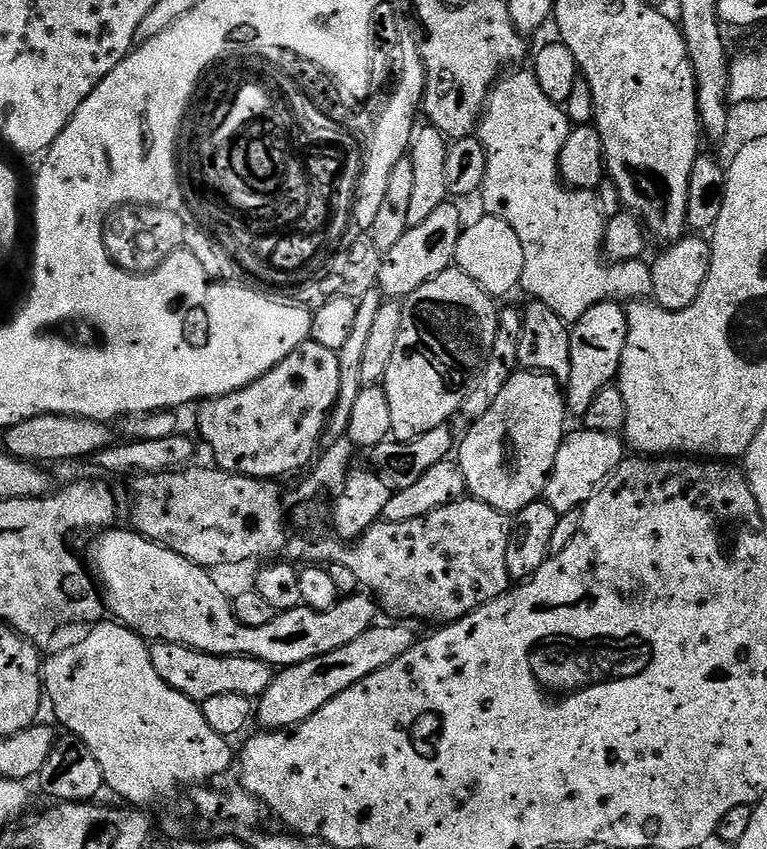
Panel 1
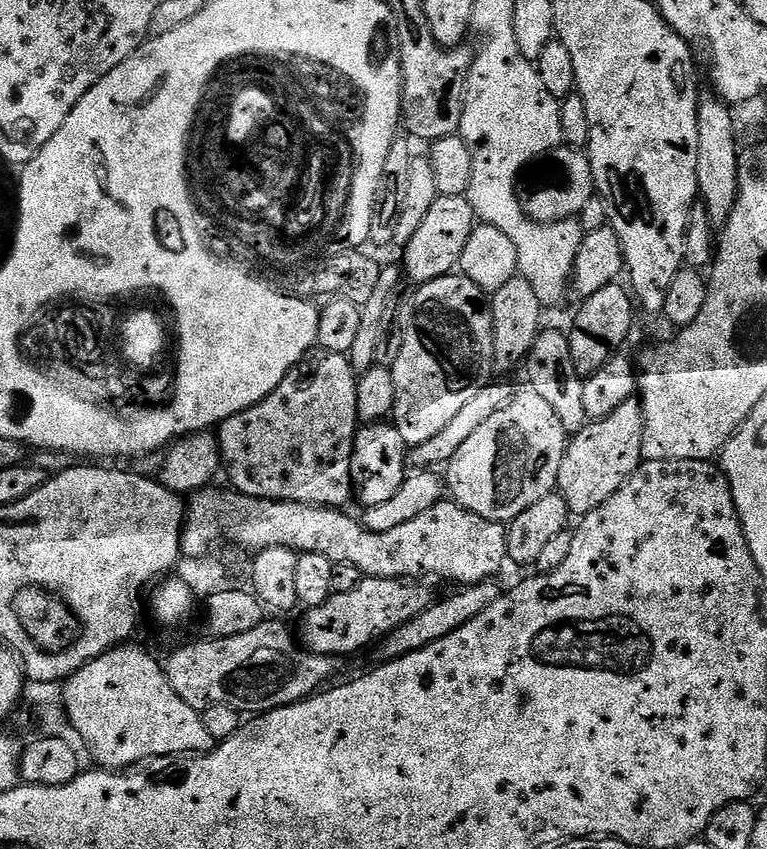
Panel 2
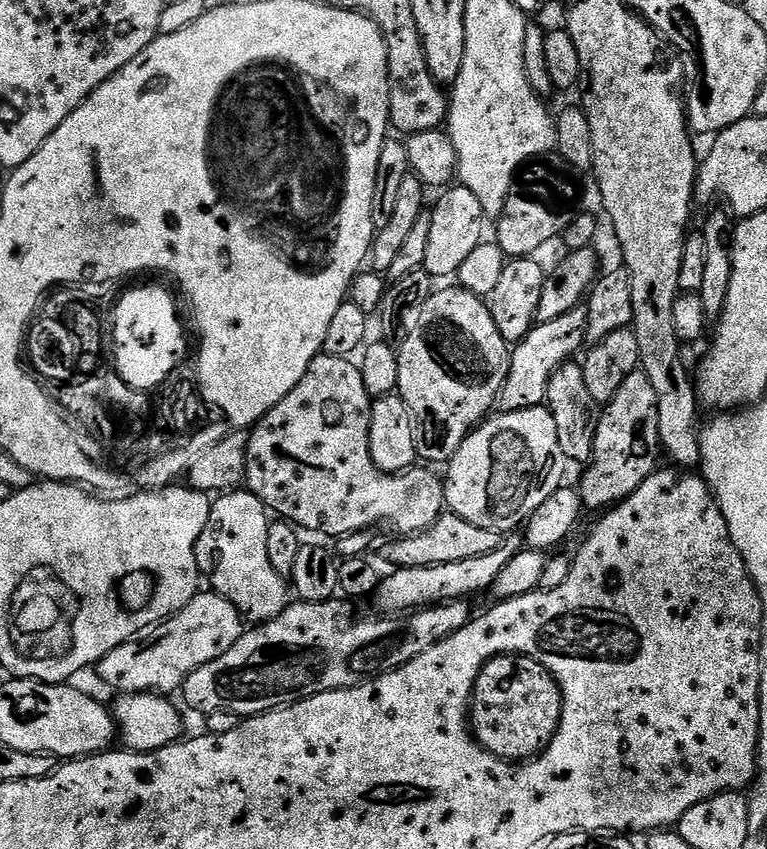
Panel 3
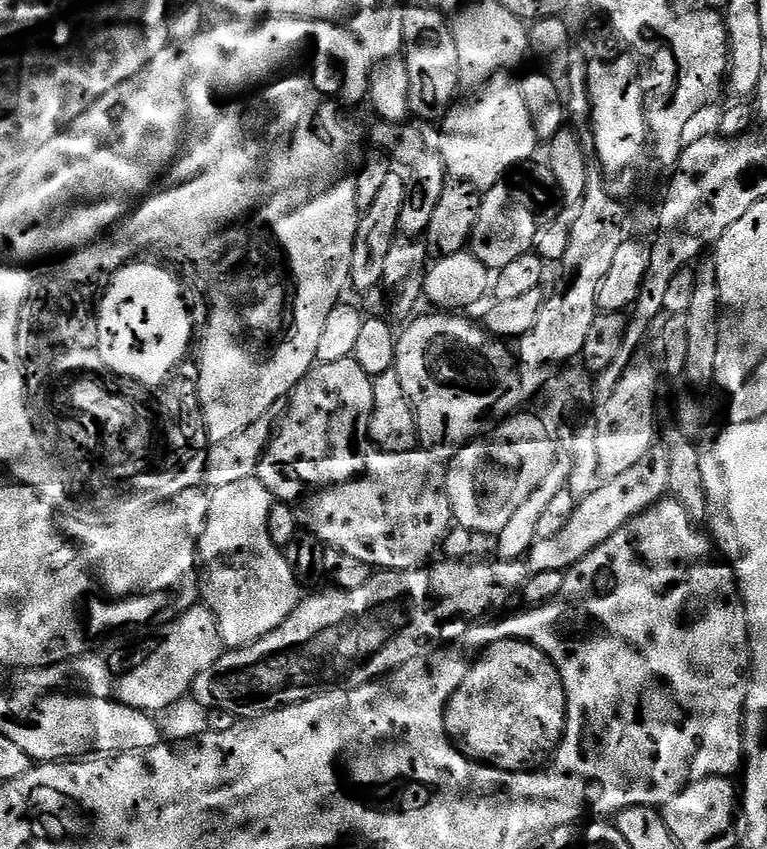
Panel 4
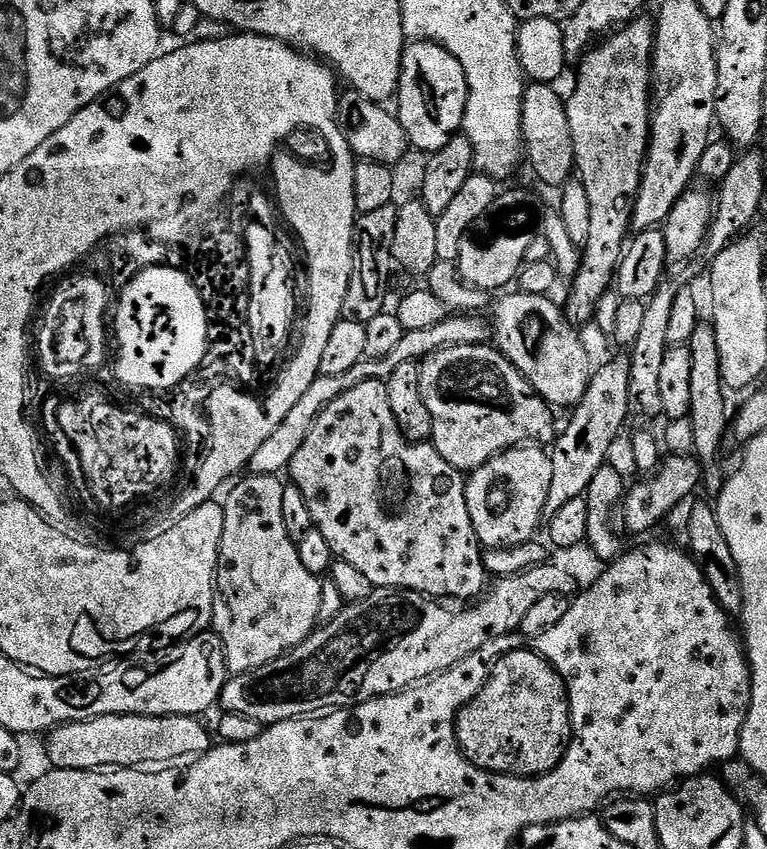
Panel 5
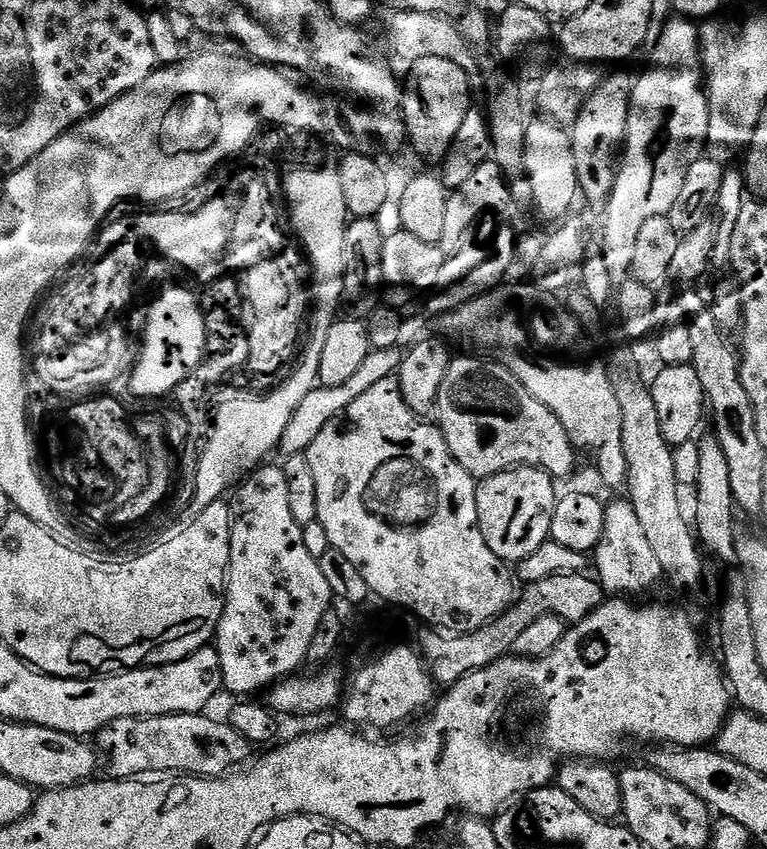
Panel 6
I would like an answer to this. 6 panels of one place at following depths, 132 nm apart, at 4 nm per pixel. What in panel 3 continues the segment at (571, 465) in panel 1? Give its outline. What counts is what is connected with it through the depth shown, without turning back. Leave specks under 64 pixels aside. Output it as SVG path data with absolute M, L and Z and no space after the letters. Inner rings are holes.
M637 370L622 382L622 388L608 404L603 405L596 421L596 437L594 438L594 450L592 458L583 469L584 477L578 483L580 502L585 509L600 508L607 510L620 501L625 500L646 478L650 478L657 471L656 459L661 459L662 449L660 447L660 435L658 434L658 397L654 395L654 386L650 386L650 378Z

